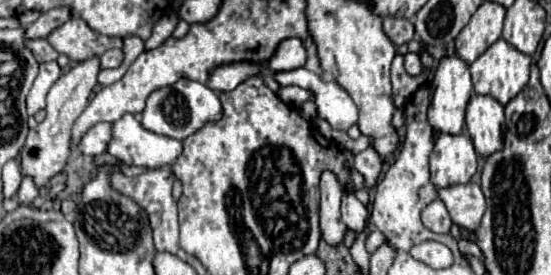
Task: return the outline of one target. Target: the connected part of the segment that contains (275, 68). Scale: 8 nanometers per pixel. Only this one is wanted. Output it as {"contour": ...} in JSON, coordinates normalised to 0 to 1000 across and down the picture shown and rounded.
{"contour":[[[521,142],[517,156],[510,156],[510,171],[503,171],[503,200],[488,215],[488,258],[492,265],[532,258],[539,244],[550,244],[554,215],[557,200],[554,200],[550,156],[543,142]]]}

